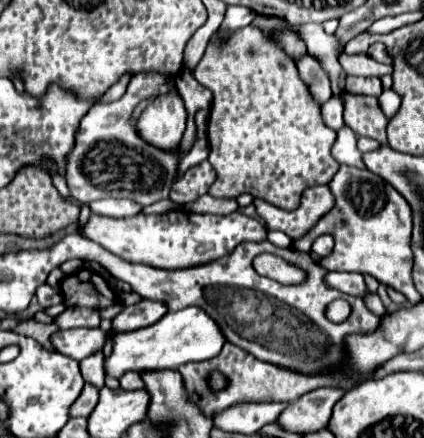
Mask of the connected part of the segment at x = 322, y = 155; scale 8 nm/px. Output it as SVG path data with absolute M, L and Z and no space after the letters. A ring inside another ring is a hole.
M248 25L232 33L222 33L218 29L210 39L204 57L196 65L194 77L198 79L198 83L214 93L208 117L208 161L218 177L208 191L212 197L236 199L242 193L250 193L252 197L260 197L280 209L294 211L300 205L300 197L306 187L328 185L328 181L340 167L330 153L336 141L336 131L324 125L320 103L300 79L298 67L292 57L284 53L284 49L272 39L268 39L258 27Z

